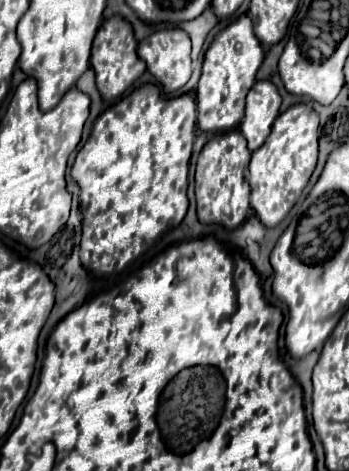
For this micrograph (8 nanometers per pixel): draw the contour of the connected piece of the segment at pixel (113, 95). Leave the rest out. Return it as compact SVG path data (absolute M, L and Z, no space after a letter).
M123 16L107 18L97 30L97 36L93 40L93 52L91 52L91 68L97 74L97 88L103 100L107 102L117 100L143 74L145 62L139 60L137 56L137 40L133 34L133 26Z

